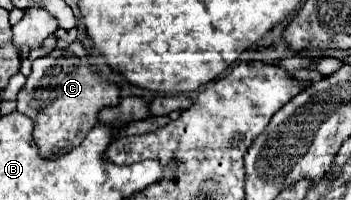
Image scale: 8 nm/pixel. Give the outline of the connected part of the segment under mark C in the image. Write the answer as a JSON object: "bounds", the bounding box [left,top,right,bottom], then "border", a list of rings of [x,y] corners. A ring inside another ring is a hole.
{"bounds":[18,55,120,157],"border":[[[46,55],[40,59],[34,59],[32,63],[32,73],[26,81],[26,85],[18,93],[18,111],[32,117],[36,127],[34,127],[34,141],[40,147],[40,153],[44,157],[50,157],[58,149],[68,149],[70,145],[78,145],[86,133],[98,123],[98,113],[104,107],[114,107],[120,101],[120,87],[116,83],[104,81],[102,75],[98,75],[90,65],[74,65],[76,55]]]}

